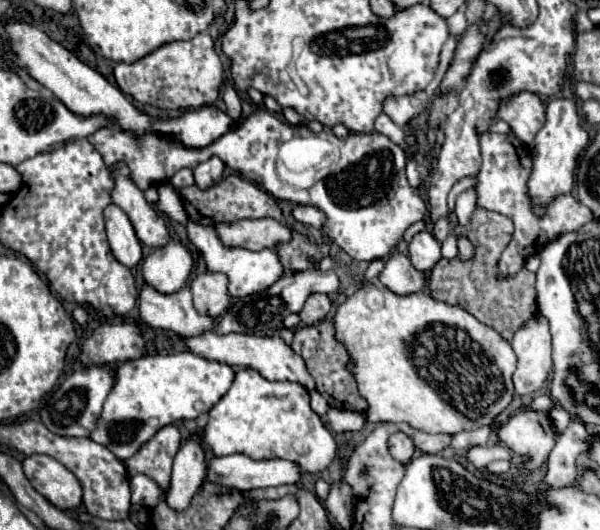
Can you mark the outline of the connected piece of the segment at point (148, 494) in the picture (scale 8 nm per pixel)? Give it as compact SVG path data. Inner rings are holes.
M134 475L130 477L130 493L132 493L132 505L144 505L154 507L160 503L160 487L146 475Z

